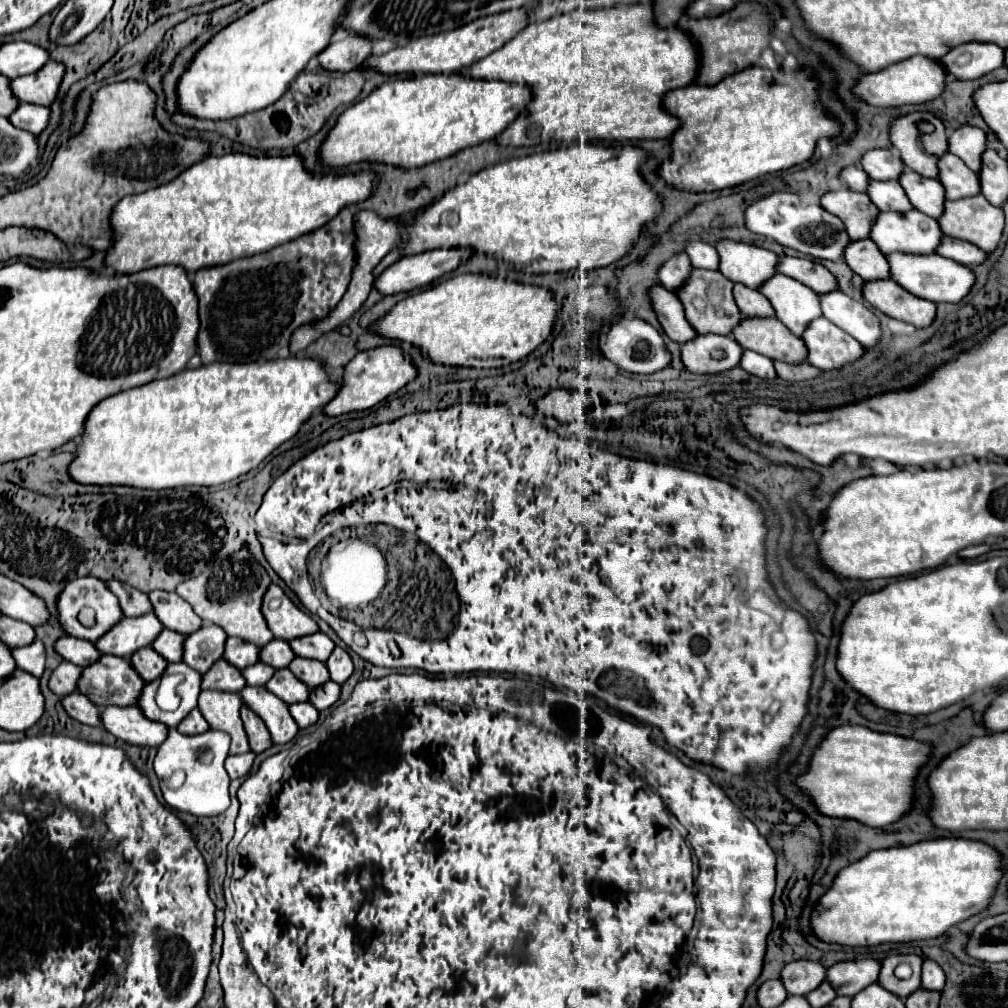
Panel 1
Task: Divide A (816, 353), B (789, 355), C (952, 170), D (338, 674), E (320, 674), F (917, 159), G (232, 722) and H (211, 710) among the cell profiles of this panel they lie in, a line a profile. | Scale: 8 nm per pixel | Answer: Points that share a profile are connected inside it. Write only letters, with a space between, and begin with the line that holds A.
A
B
C
D
E
F
G H

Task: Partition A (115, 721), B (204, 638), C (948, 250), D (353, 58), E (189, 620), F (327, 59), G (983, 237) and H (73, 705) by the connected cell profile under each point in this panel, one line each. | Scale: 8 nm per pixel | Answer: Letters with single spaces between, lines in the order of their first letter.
A
B
C
D F
E
G
H

